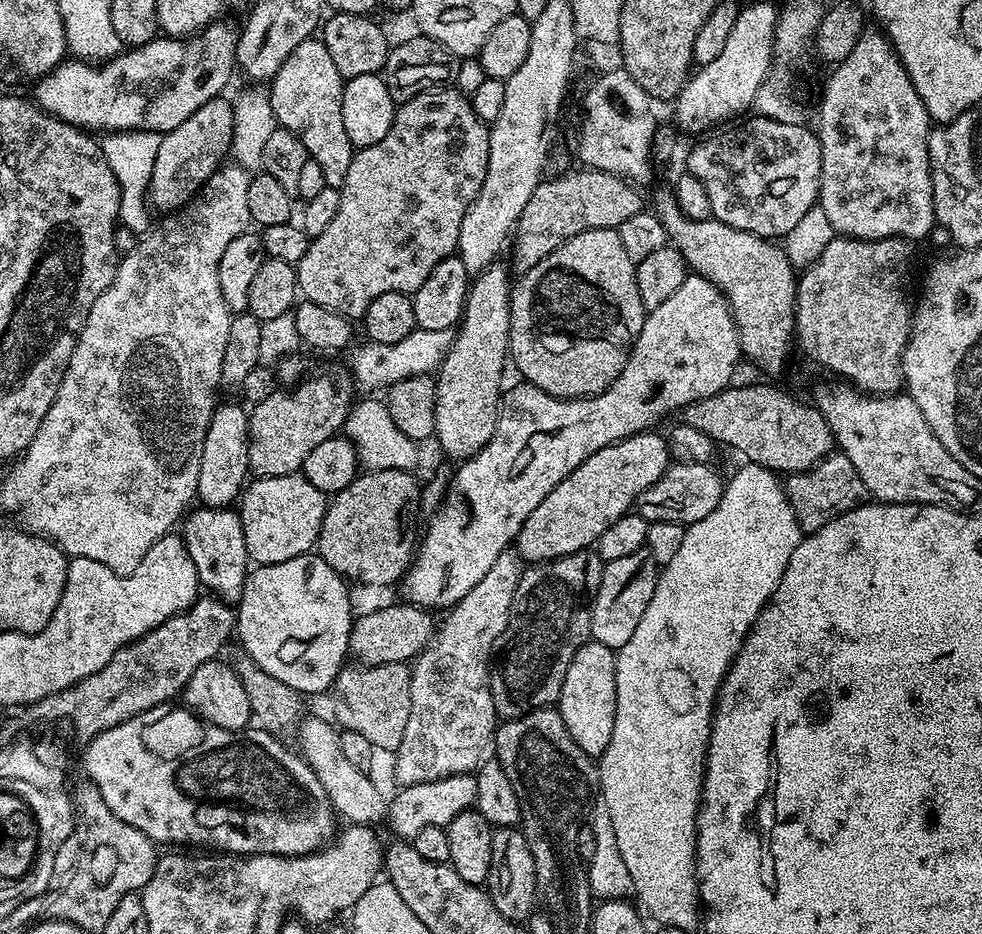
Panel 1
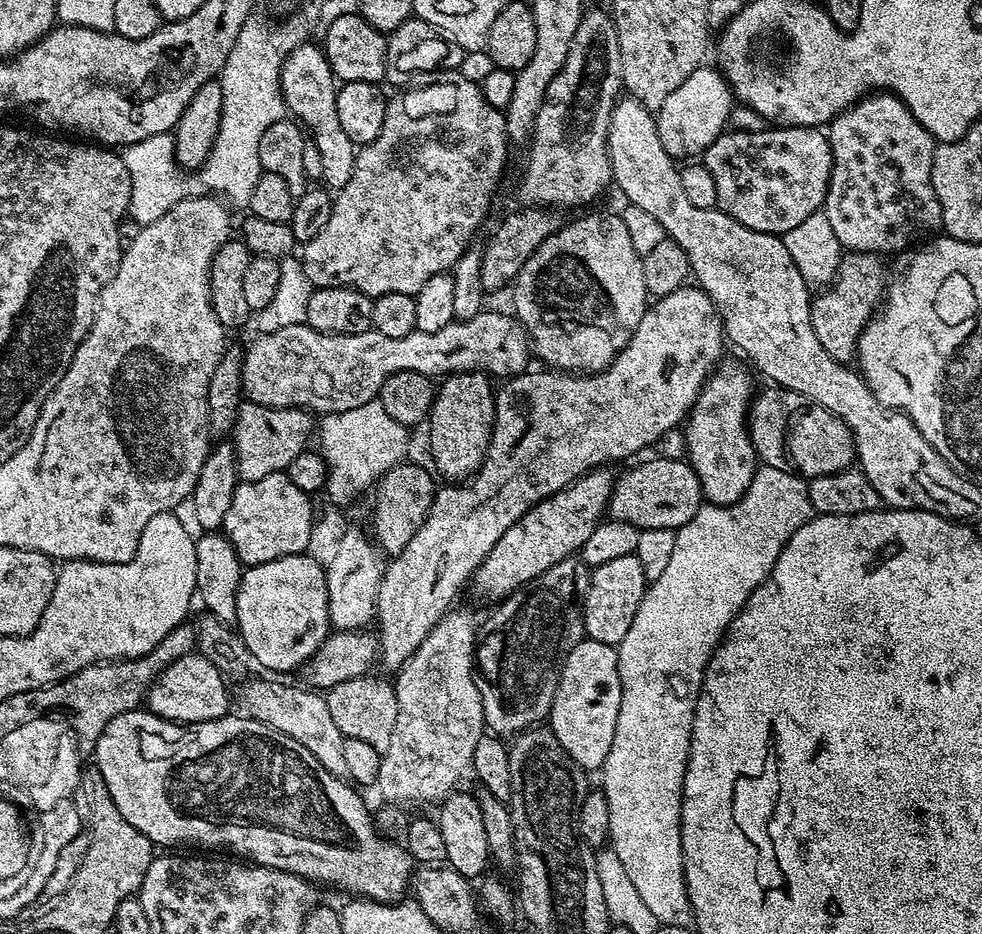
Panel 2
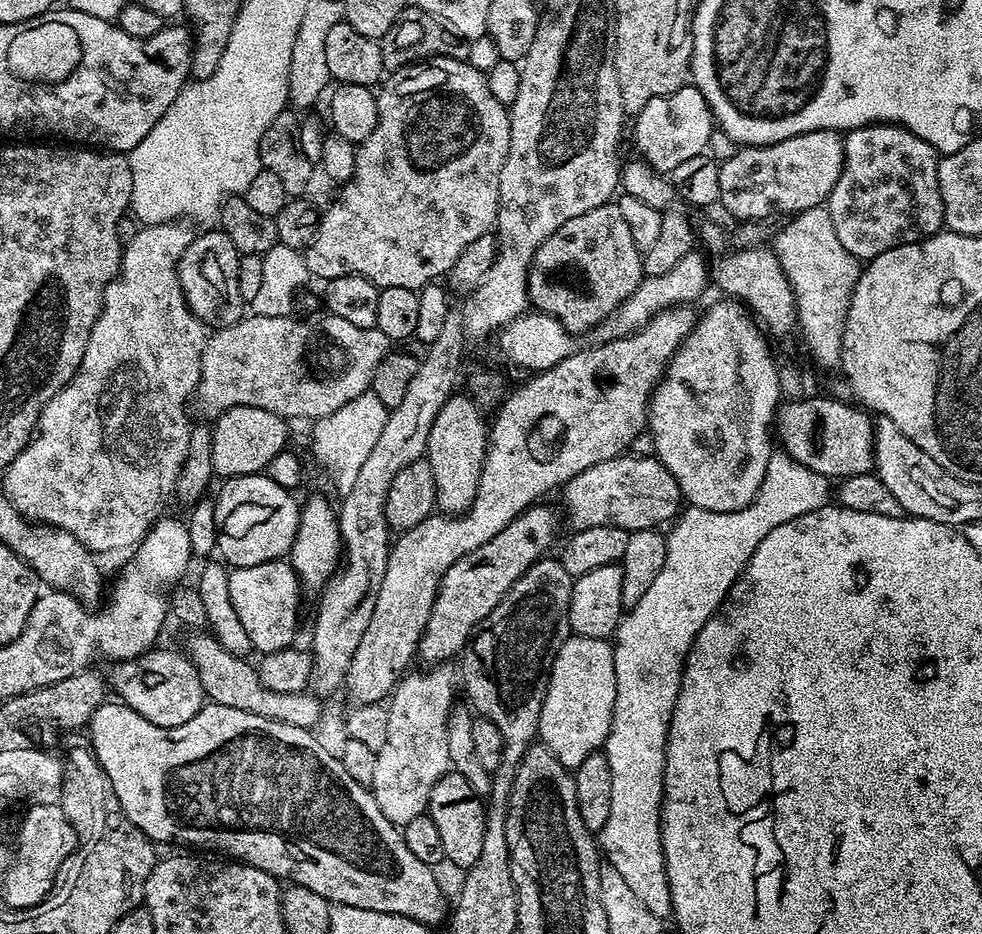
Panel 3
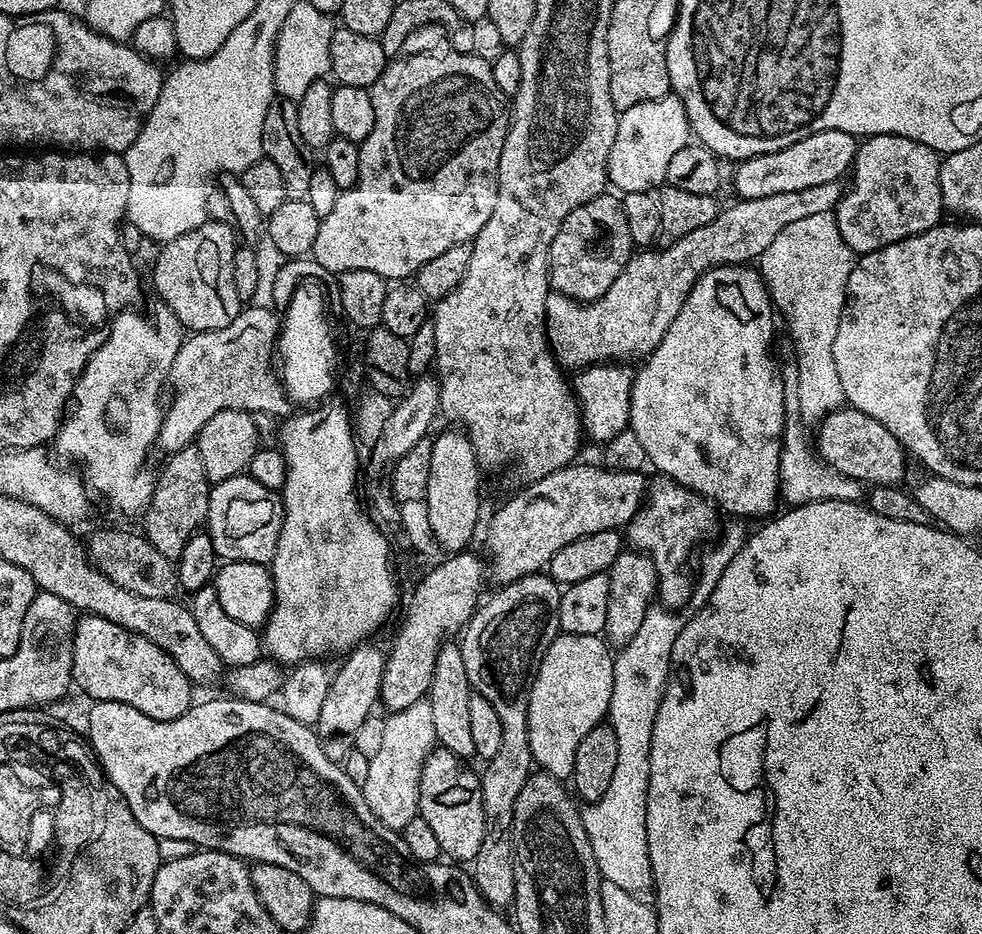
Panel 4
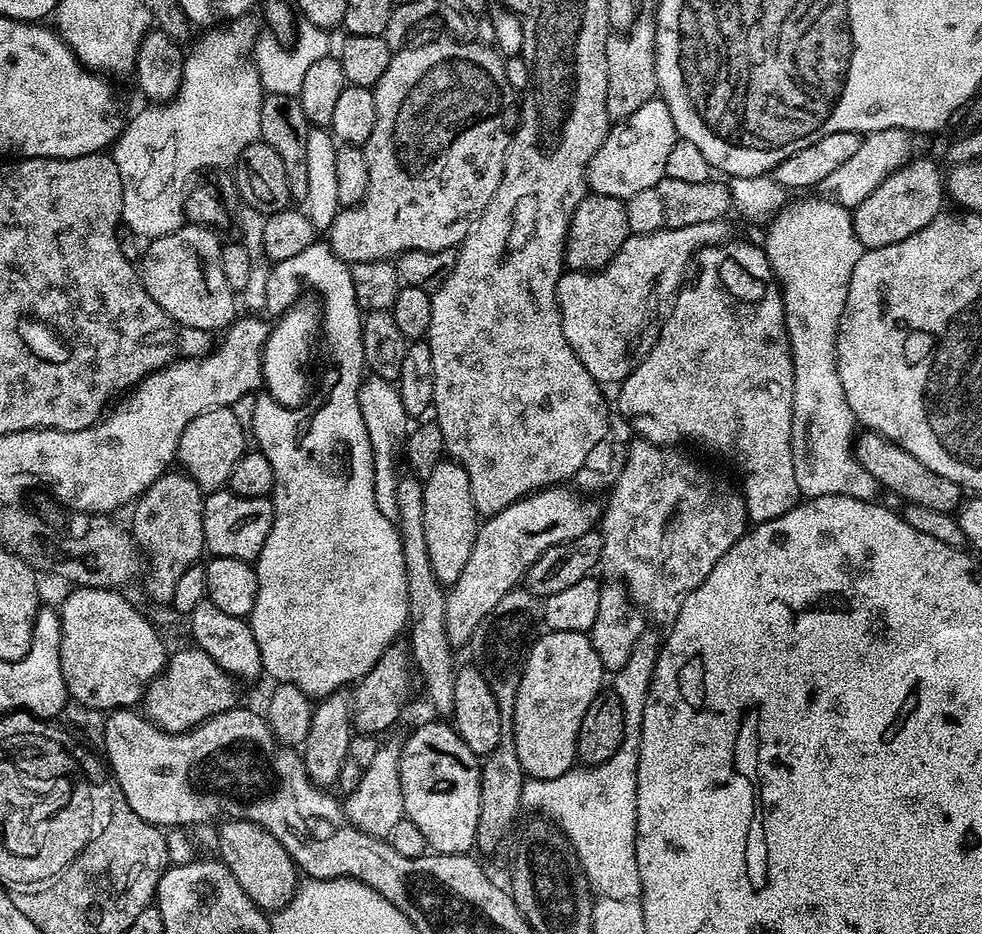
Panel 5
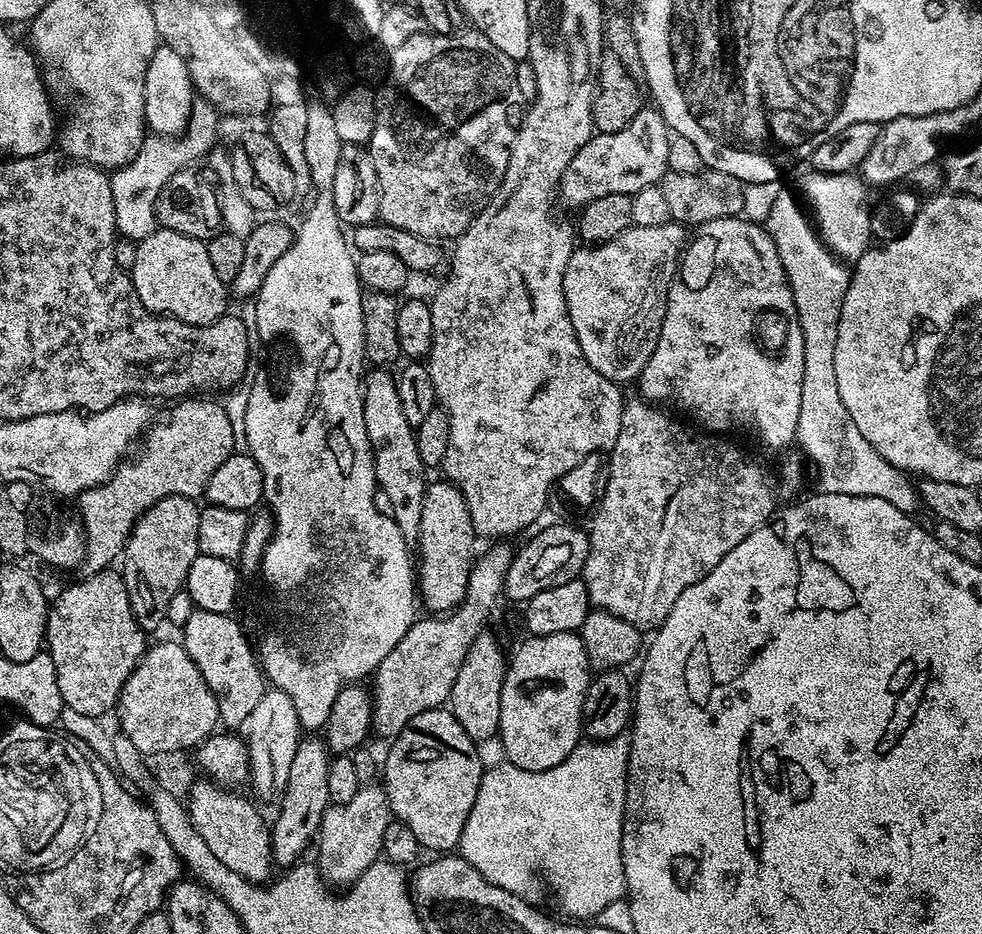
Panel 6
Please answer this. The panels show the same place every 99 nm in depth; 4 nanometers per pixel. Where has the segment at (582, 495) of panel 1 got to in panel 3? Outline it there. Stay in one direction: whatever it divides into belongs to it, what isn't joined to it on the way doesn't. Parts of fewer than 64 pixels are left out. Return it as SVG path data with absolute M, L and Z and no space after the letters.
M540 502L528 508L501 532L494 534L490 542L482 542L478 550L470 550L446 570L436 591L430 618L420 635L418 656L425 660L425 665L436 666L451 661L448 660L451 656L459 657L476 626L483 622L490 610L494 610L494 606L498 606L498 602L502 602L514 582L518 582L534 562L545 559L547 552L544 551L555 542L556 527L560 524L555 510L546 505Z

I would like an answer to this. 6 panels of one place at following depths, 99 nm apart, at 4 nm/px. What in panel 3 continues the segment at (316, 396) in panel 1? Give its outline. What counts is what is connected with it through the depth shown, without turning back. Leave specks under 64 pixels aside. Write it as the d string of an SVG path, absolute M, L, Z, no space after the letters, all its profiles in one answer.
M234 406L228 408L215 417L216 424L211 425L212 445L214 452L213 473L220 478L231 478L233 476L255 476L263 473L268 464L279 452L285 451L288 440L289 421L278 414L270 414L270 410L258 410L258 406Z

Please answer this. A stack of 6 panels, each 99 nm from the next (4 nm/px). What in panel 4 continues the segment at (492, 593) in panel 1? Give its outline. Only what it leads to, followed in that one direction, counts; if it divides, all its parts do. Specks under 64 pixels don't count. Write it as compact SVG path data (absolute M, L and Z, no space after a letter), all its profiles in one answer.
M427 699L406 706L406 710L393 712L385 719L382 746L378 754L370 757L370 771L363 784L366 806L374 810L374 818L390 830L399 832L418 814L420 807L420 771L436 744L434 721L430 718Z

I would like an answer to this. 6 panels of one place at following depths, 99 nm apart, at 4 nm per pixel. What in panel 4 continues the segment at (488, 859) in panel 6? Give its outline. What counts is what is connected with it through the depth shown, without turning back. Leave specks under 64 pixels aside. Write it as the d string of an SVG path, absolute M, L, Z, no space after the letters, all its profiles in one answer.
M663 606L648 609L638 634L630 638L614 656L614 690L610 698L610 725L620 740L617 769L602 798L583 809L584 825L596 865L605 880L634 894L638 902L652 904L656 883L650 866L646 842L646 802L650 786L650 738L658 706L664 697L664 686L672 668L672 647L684 628L685 617L679 611Z

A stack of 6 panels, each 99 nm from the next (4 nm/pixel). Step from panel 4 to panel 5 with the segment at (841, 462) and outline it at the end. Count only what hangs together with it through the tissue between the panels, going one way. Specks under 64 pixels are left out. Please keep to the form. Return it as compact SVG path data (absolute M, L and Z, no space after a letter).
M861 431L854 440L856 460L870 474L874 474L877 485L896 496L901 496L901 501L918 506L926 506L926 510L942 510L943 512L955 513L962 503L962 489L958 482L950 482L950 478L942 478L942 474L930 470L930 466L922 466L914 454L906 454L897 444L891 444L885 436L879 436L877 432Z

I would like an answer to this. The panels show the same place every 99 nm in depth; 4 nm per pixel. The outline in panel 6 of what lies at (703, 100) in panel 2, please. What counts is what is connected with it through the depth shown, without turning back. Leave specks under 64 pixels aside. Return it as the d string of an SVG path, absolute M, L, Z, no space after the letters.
M652 106L641 107L640 113L635 116L622 130L617 132L596 132L592 139L586 142L574 154L570 166L560 176L558 196L561 201L575 206L583 206L594 198L602 198L602 194L626 194L632 197L638 190L642 190L651 184L659 184L664 173L668 171L666 162L666 150L670 139L670 129L664 117Z

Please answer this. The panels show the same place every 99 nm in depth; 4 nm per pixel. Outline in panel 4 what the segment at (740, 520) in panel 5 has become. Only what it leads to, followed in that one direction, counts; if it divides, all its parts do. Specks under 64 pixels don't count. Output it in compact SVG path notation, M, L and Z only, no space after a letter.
M656 478L653 484L651 481L647 485L644 503L626 525L626 540L632 543L629 545L633 549L648 553L654 562L658 600L663 607L680 610L684 603L687 605L691 601L694 572L688 569L688 563L692 555L694 560L696 547L703 540L711 541L717 535L716 516L717 509L711 502L674 480Z

